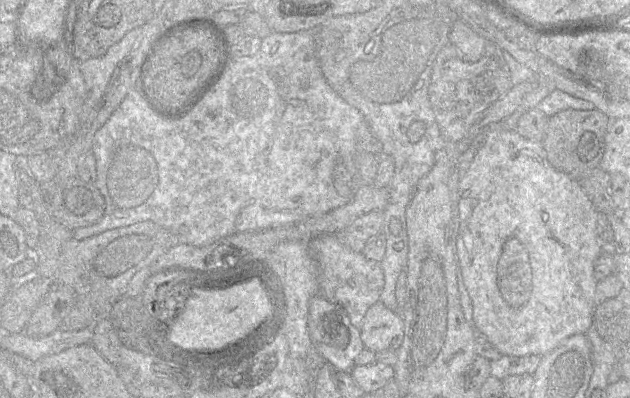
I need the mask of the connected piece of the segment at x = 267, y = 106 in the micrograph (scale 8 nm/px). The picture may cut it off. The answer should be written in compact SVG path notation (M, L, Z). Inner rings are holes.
M303 30L295 33L272 31L262 39L260 49L256 54L232 58L219 82L187 116L180 120L161 118L152 111L141 93L136 89L131 90L109 120L96 132L92 143L91 152L96 159L94 185L105 200L104 215L94 225L72 230L72 237L80 241L111 229L151 221L173 234L176 237L176 244L203 247L235 233L263 230L299 222L345 205L349 200L341 197L334 188L333 172L335 165L342 157L354 157L356 155L356 144L360 136L373 134L362 113L338 95L324 77L317 58L316 30Z

